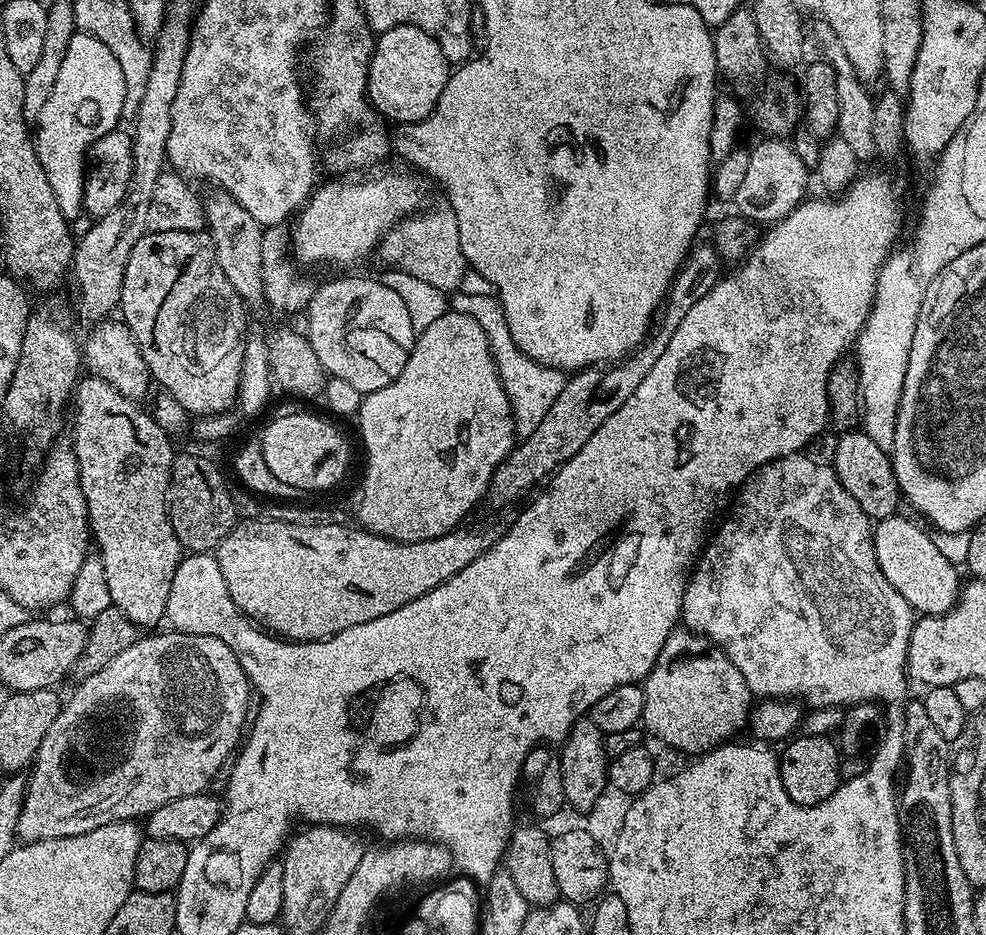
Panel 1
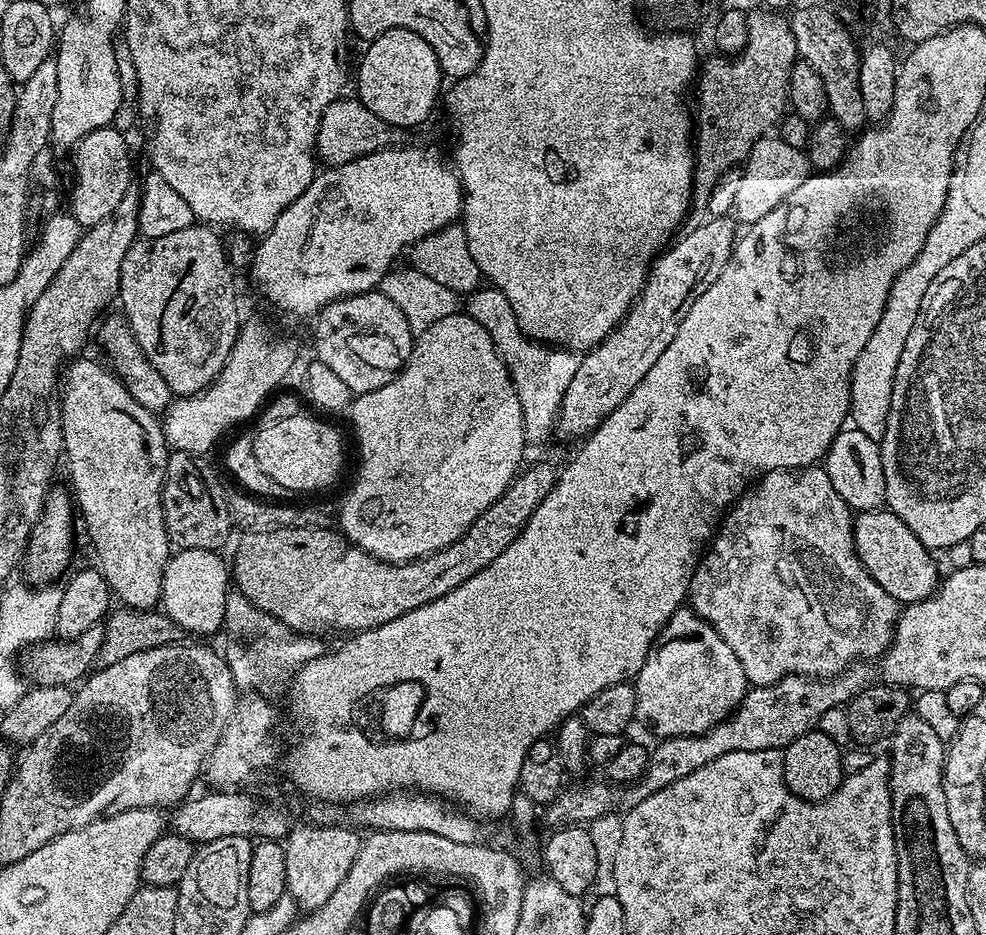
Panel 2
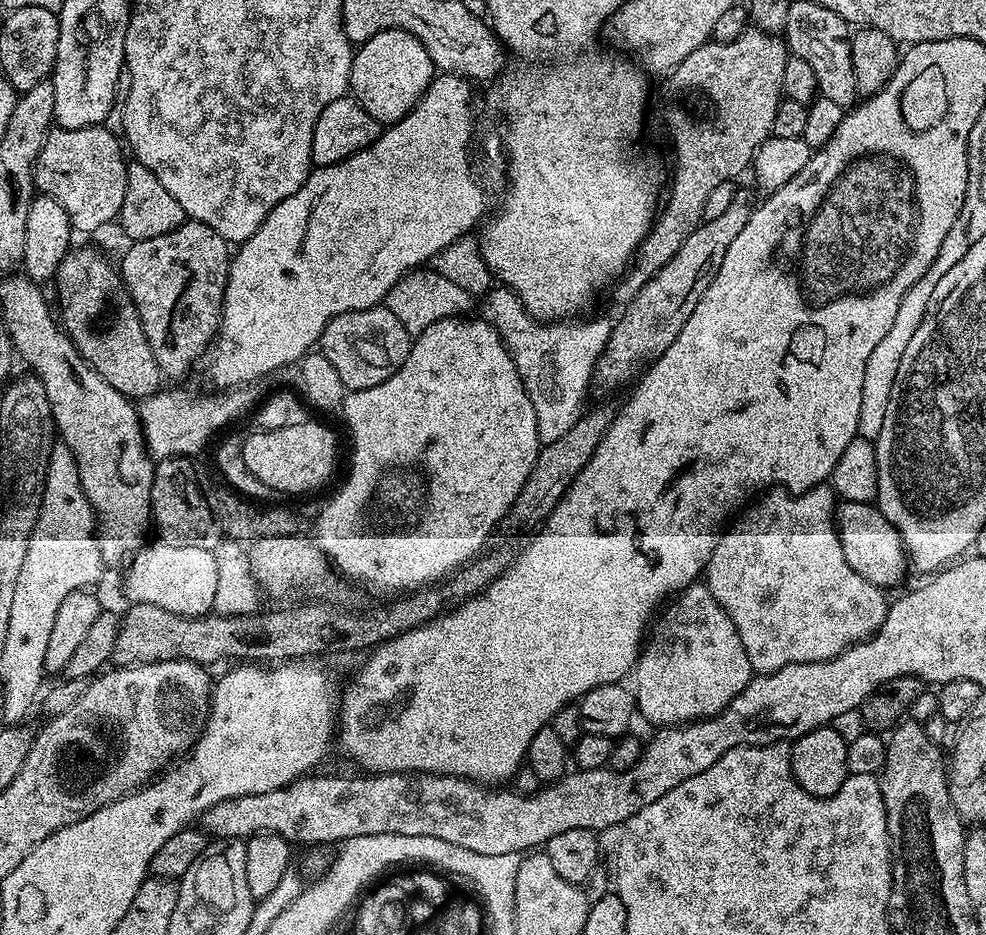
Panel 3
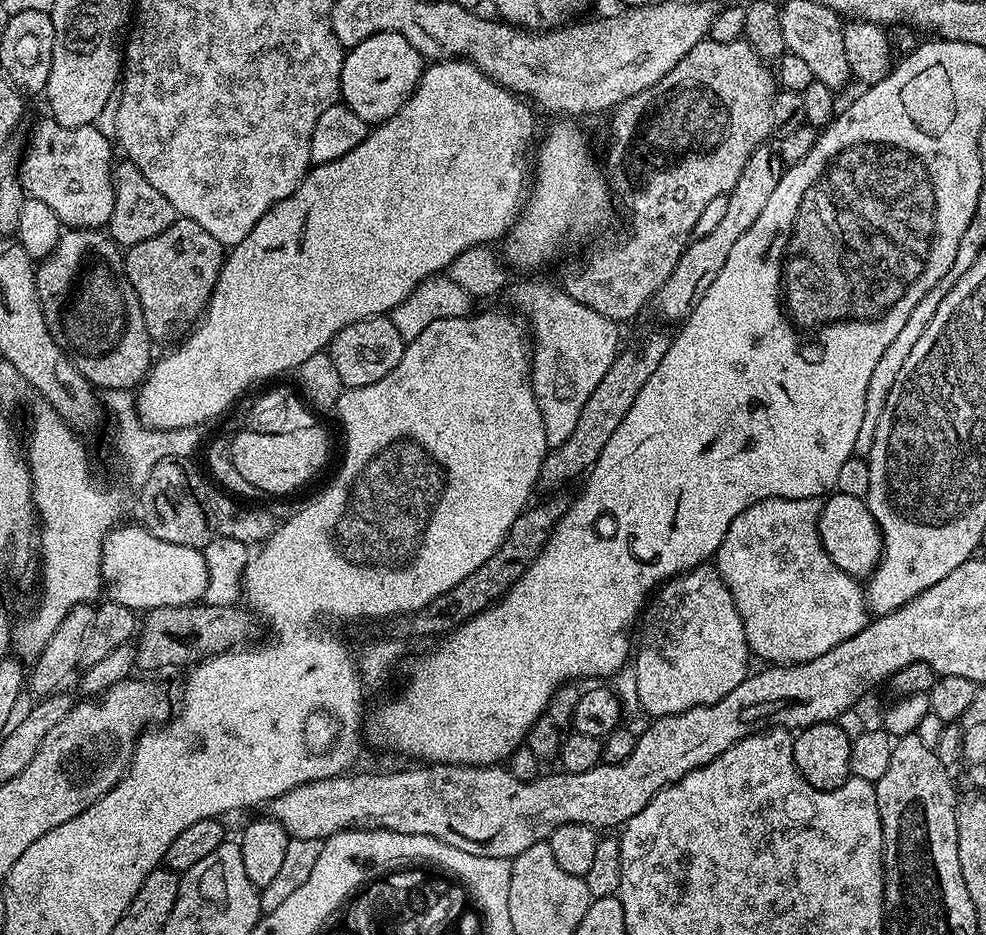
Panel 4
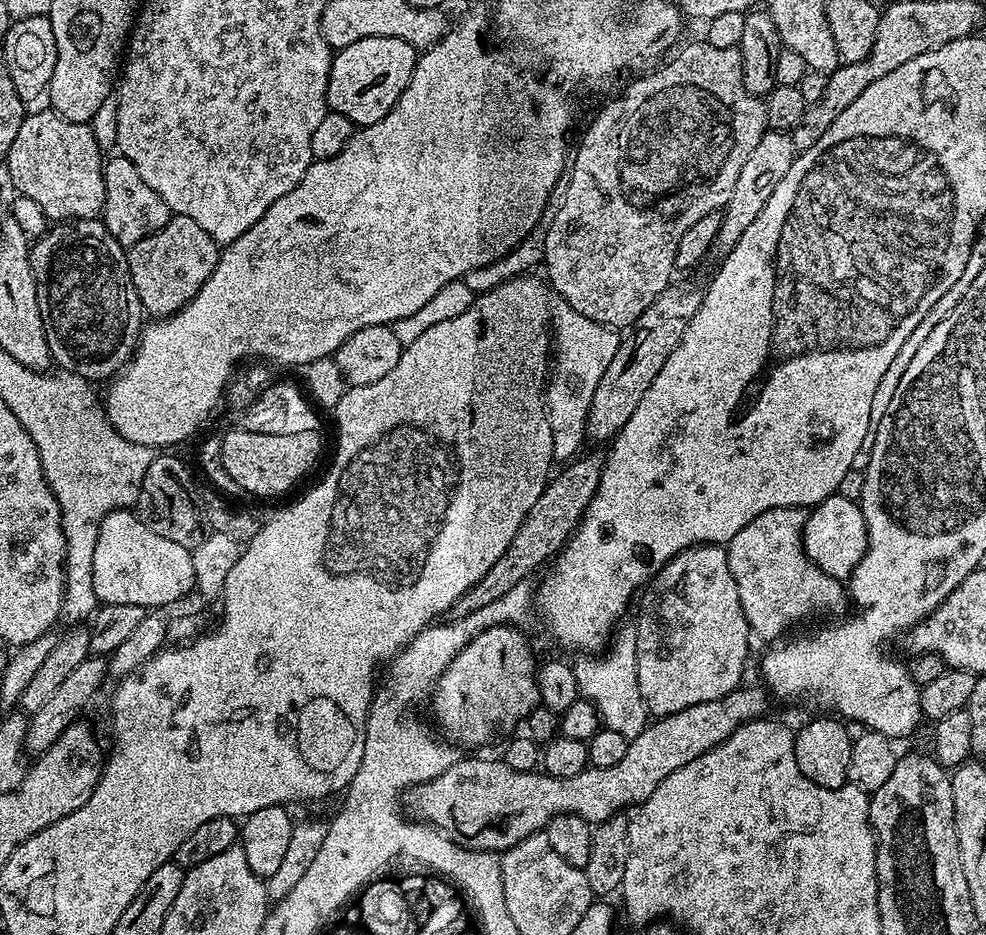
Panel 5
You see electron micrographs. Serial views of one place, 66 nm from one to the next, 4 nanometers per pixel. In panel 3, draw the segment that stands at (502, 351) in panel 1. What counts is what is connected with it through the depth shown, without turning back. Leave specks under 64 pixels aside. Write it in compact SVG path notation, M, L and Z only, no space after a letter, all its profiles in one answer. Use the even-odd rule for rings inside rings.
M493 286L484 293L478 312L503 338L516 363L526 394L530 402L534 402L541 445L558 442L582 415L584 395L588 392L588 383L593 383L596 364L612 333L613 321L568 318L563 322L541 322L528 313L517 292L503 286Z

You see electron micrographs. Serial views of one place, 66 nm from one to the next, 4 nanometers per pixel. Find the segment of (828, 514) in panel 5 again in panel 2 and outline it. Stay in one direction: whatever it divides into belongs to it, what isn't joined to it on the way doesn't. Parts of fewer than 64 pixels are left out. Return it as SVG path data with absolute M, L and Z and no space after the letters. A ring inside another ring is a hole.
M887 510L859 513L852 522L852 537L862 566L868 571L870 578L874 578L874 582L878 582L878 586L882 586L882 590L886 590L886 594L896 600L897 605L917 604L935 593L938 587L936 560L932 557L935 555L925 544L918 542L918 534L914 534L914 530L910 530L910 526L902 522L902 518Z

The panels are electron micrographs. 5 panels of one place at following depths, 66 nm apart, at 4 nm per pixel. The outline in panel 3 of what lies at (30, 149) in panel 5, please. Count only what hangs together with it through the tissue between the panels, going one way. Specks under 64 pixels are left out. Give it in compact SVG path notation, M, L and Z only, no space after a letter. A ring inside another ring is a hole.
M53 127L36 159L35 187L43 195L52 196L54 202L58 202L58 206L62 206L62 210L66 210L73 229L77 233L96 232L99 228L106 227L111 220L113 223L122 210L122 202L126 198L126 174L129 166L129 161L124 160L123 151L125 152L125 149L122 147L121 137L106 127Z

